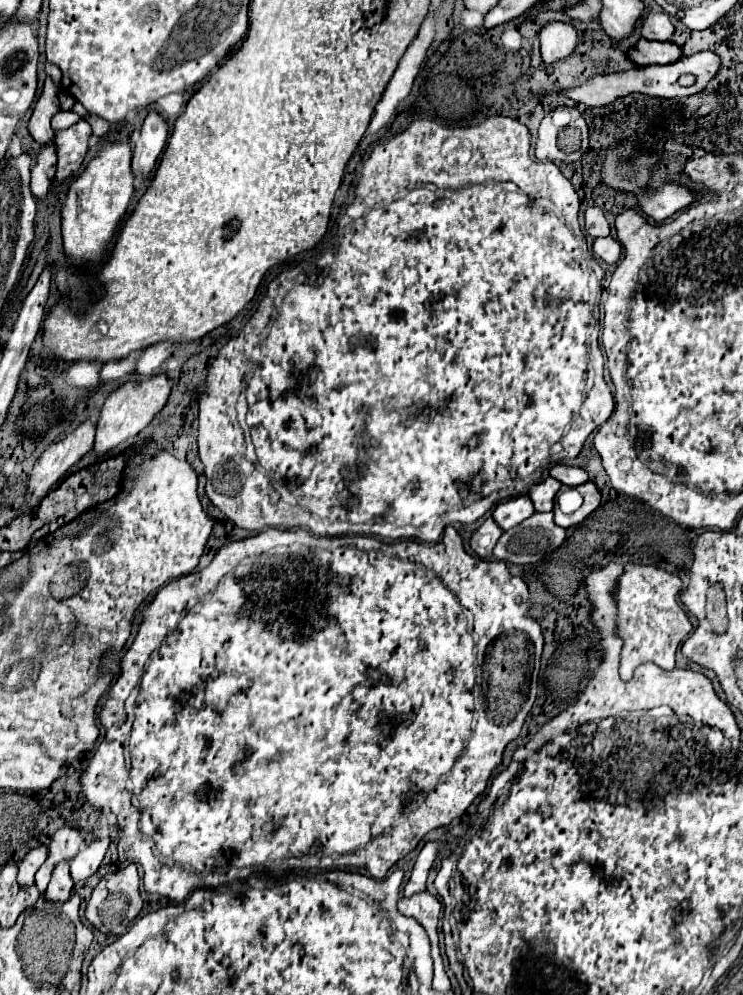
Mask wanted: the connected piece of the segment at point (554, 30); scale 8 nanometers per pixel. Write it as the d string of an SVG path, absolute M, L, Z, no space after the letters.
M548 23L540 31L540 49L546 65L570 57L578 47L578 33L570 23Z

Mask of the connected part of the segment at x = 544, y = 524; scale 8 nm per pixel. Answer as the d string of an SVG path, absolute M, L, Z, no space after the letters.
M534 513L522 525L504 531L494 557L506 563L532 565L544 561L566 541L566 529L554 523L554 513Z

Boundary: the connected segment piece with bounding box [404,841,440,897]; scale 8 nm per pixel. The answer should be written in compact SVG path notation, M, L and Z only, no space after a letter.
M428 841L422 847L422 851L416 859L416 865L412 869L412 877L404 887L404 897L412 897L414 893L426 889L428 874L434 865L434 861L436 861L436 857L438 857L438 853L440 853L440 845L436 841Z

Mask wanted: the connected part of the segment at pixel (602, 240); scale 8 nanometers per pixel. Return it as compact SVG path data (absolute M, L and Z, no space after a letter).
M610 235L608 237L598 237L592 245L594 253L604 259L606 263L616 263L618 257L620 257L620 243L616 239L612 239Z

